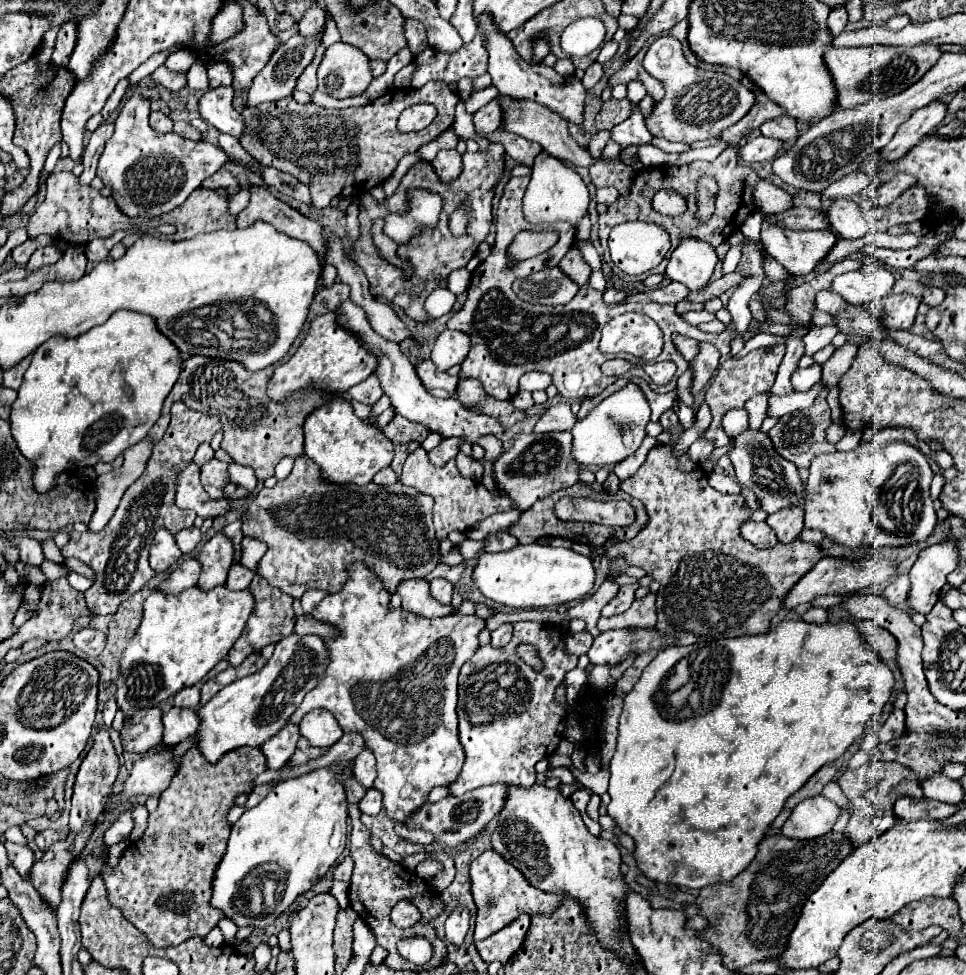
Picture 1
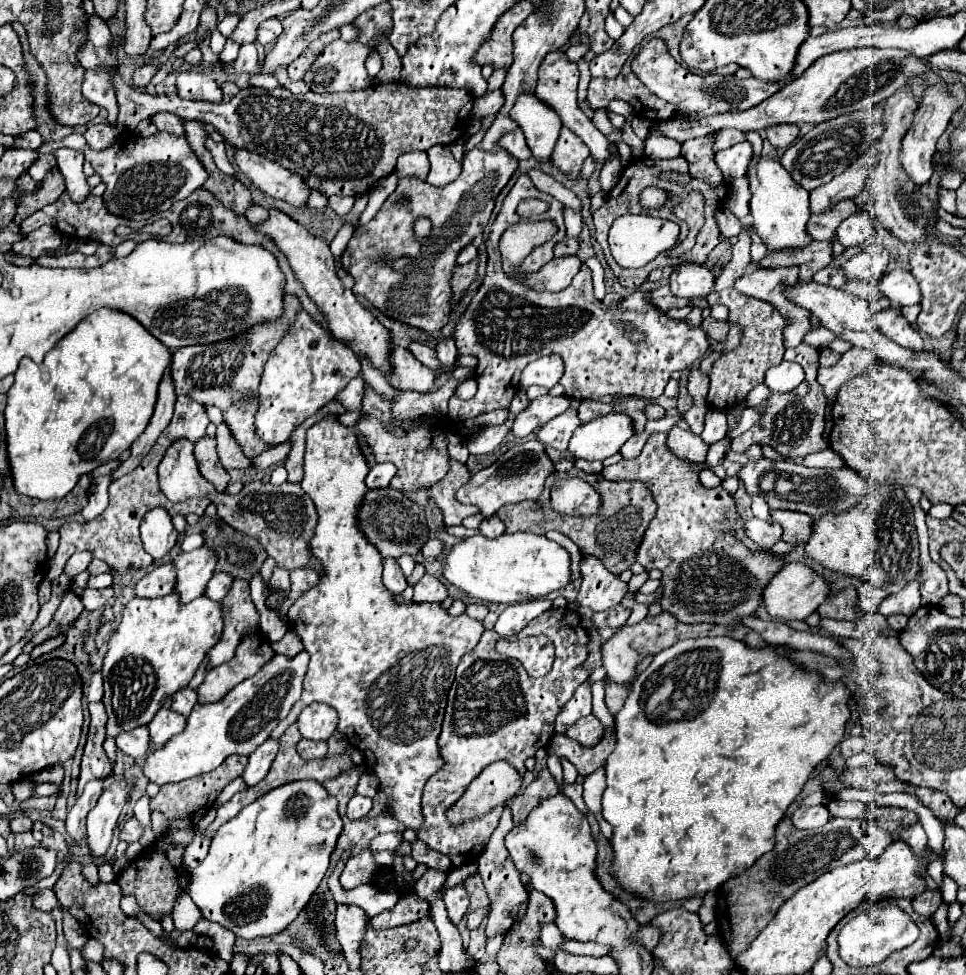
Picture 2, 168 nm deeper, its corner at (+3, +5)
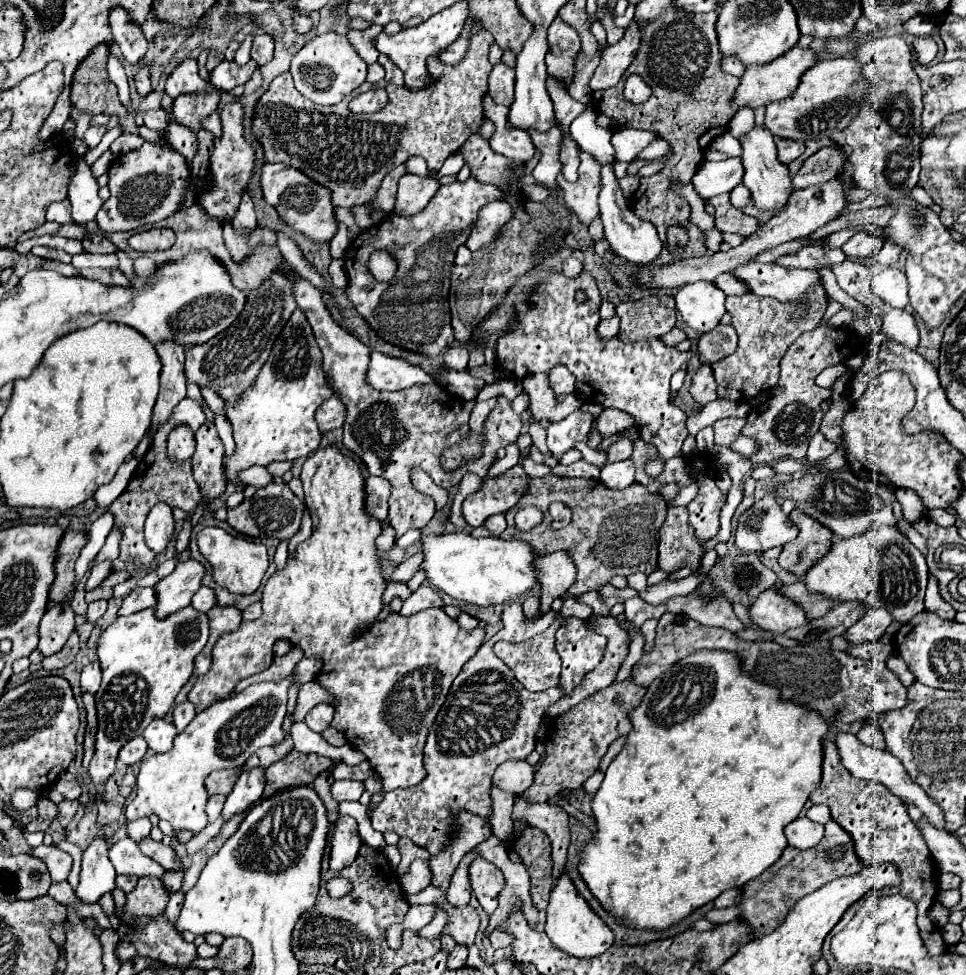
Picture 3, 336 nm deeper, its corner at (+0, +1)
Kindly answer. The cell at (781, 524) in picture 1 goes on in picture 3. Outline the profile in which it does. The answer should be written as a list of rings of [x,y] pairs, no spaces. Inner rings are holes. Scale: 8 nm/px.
[[[794,509],[790,513],[792,523],[798,525],[800,533],[794,541],[786,543],[782,547],[782,553],[778,557],[778,563],[782,569],[796,575],[800,581],[804,581],[804,575],[812,565],[816,565],[832,547],[834,533],[818,523],[816,519],[808,517],[800,509]]]

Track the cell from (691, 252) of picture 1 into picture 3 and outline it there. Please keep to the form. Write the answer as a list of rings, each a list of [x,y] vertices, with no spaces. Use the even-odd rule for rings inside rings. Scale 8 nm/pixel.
[[[696,281],[684,285],[680,287],[674,299],[676,309],[680,311],[684,323],[698,333],[712,331],[726,313],[724,309],[726,295],[710,281]]]

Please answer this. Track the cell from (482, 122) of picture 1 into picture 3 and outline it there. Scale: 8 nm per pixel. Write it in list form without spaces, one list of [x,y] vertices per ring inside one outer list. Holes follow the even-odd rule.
[[[496,63],[490,73],[490,97],[494,103],[512,105],[514,101],[514,69],[506,63]]]

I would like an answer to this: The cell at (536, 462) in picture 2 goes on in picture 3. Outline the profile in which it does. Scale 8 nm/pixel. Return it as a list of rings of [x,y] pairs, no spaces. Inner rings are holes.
[[[516,465],[504,475],[488,479],[478,493],[466,497],[462,503],[462,517],[470,527],[480,527],[490,515],[512,509],[524,495],[526,487],[528,475],[524,473],[522,465]]]

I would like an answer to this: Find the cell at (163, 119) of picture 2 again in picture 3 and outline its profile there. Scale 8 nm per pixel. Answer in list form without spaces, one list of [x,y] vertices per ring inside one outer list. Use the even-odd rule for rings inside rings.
[[[162,109],[156,111],[146,111],[144,113],[144,125],[148,129],[166,129],[170,125],[170,117],[168,113],[164,113]]]

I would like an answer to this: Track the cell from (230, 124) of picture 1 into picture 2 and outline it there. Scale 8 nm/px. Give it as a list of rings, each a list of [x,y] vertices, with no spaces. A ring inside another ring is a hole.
[[[197,69],[179,73],[177,95],[181,99],[191,99],[191,101],[209,101],[209,103],[223,101],[223,91],[217,85],[217,81],[213,81],[207,73],[197,71]]]

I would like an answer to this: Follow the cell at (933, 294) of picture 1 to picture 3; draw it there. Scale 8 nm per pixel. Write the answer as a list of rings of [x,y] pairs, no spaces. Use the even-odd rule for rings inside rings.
[[[886,267],[872,277],[872,289],[874,293],[884,299],[892,307],[904,309],[910,299],[908,299],[908,285],[906,285],[906,273],[896,269],[896,267]]]

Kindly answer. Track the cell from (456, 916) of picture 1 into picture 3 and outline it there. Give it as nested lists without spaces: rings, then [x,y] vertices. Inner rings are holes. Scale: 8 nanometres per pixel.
[[[470,851],[462,857],[462,861],[458,863],[452,879],[450,879],[450,885],[448,885],[448,903],[452,903],[454,907],[464,907],[468,905],[470,901],[470,895],[472,895],[472,889],[470,889],[470,879],[468,879],[468,867],[470,863],[480,857],[478,851]]]

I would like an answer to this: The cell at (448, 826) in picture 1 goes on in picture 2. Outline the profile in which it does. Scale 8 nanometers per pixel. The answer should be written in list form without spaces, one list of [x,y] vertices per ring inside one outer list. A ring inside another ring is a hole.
[[[497,761],[481,771],[477,779],[471,781],[467,791],[445,811],[445,817],[455,827],[487,815],[493,807],[503,805],[507,799],[515,797],[521,787],[521,777],[509,763]]]

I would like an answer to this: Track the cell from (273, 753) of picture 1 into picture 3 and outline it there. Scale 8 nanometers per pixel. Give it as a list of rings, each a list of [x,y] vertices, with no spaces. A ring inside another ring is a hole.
[[[252,769],[242,773],[236,779],[236,785],[224,803],[222,819],[228,821],[240,811],[246,811],[250,805],[254,805],[260,799],[262,791],[264,791],[264,769]]]

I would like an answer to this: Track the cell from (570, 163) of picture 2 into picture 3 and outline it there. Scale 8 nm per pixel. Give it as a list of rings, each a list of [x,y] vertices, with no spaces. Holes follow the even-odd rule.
[[[580,151],[580,179],[576,183],[568,183],[558,175],[558,185],[564,193],[564,203],[570,211],[574,211],[582,225],[590,225],[598,215],[598,193],[600,193],[600,165],[584,151]]]

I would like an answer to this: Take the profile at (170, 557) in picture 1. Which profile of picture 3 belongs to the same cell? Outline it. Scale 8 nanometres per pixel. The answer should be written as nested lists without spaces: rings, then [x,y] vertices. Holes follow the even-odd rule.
[[[158,503],[152,507],[152,511],[146,517],[146,545],[154,551],[154,553],[162,553],[170,541],[174,533],[174,517],[172,517],[172,509],[164,503]]]

